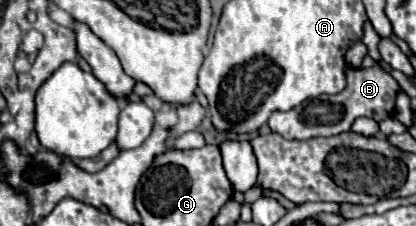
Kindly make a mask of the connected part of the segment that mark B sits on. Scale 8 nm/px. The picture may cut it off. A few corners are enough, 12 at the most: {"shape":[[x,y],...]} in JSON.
{"shape":[[348,67],[336,95],[306,99],[268,125],[284,139],[330,137],[358,117],[394,115],[396,79]]}

